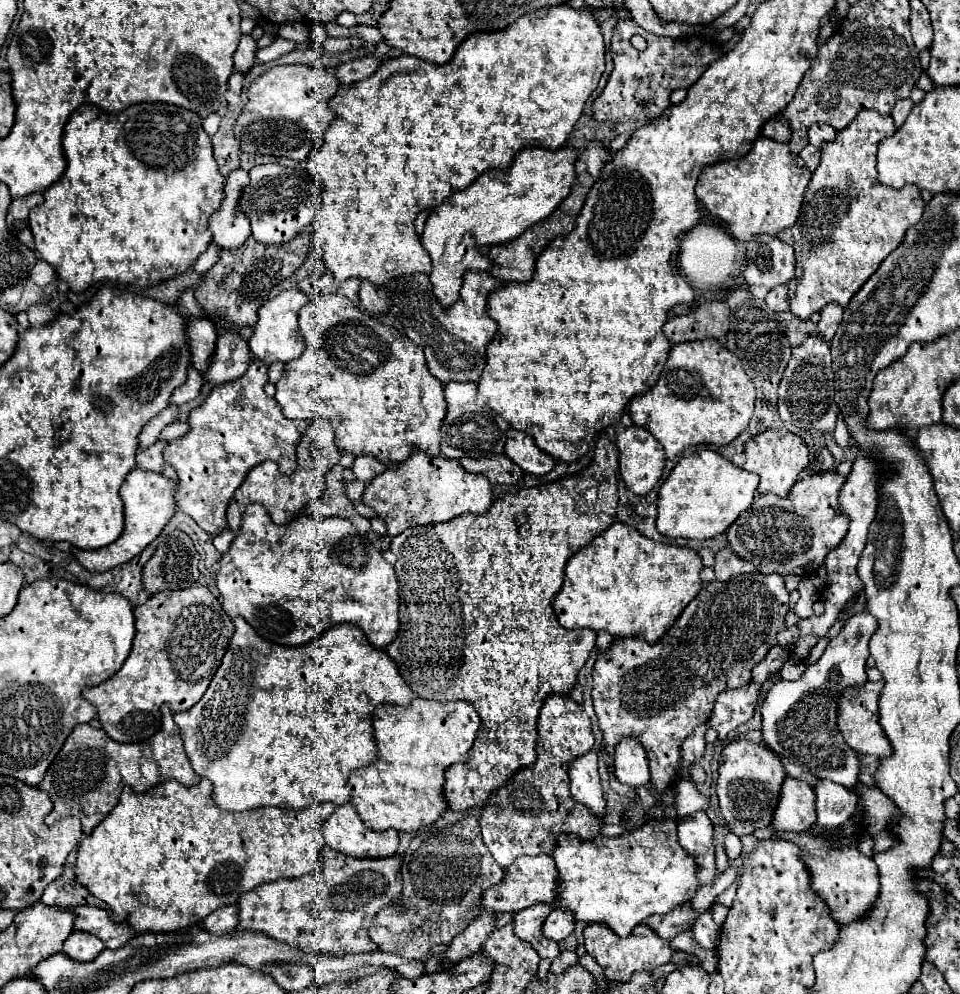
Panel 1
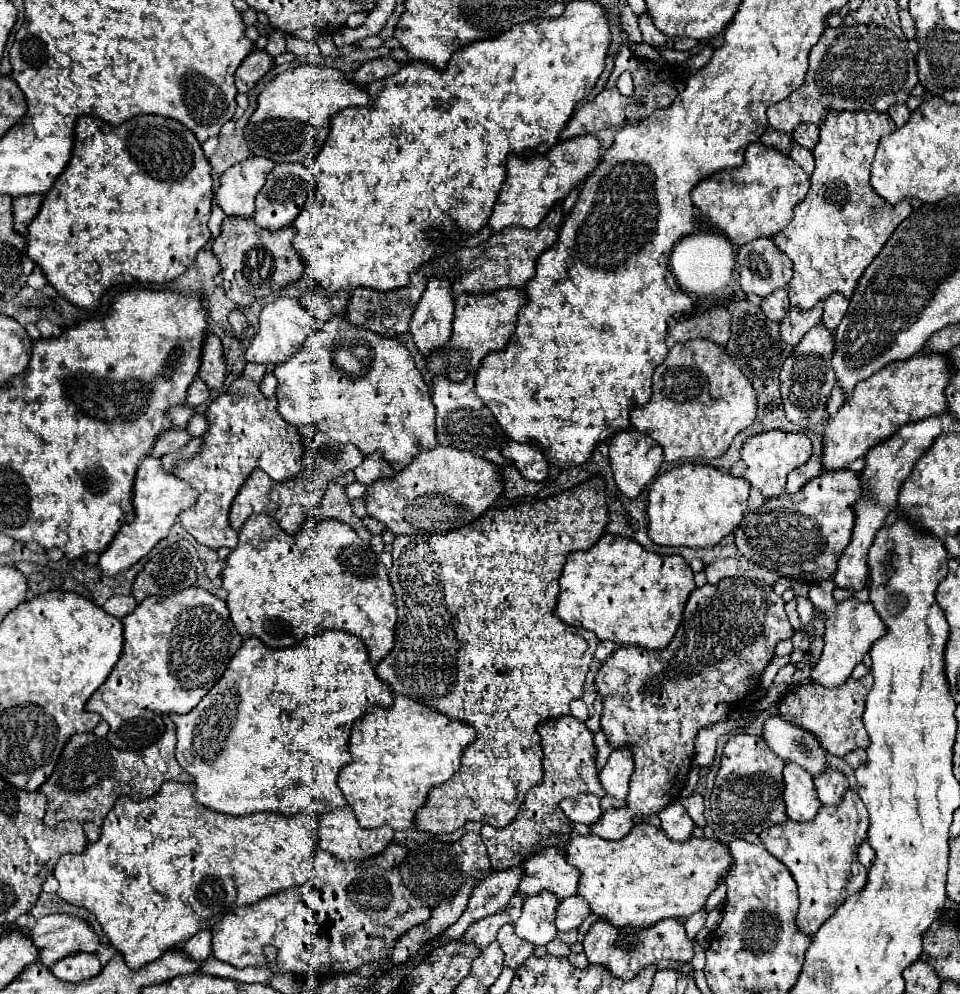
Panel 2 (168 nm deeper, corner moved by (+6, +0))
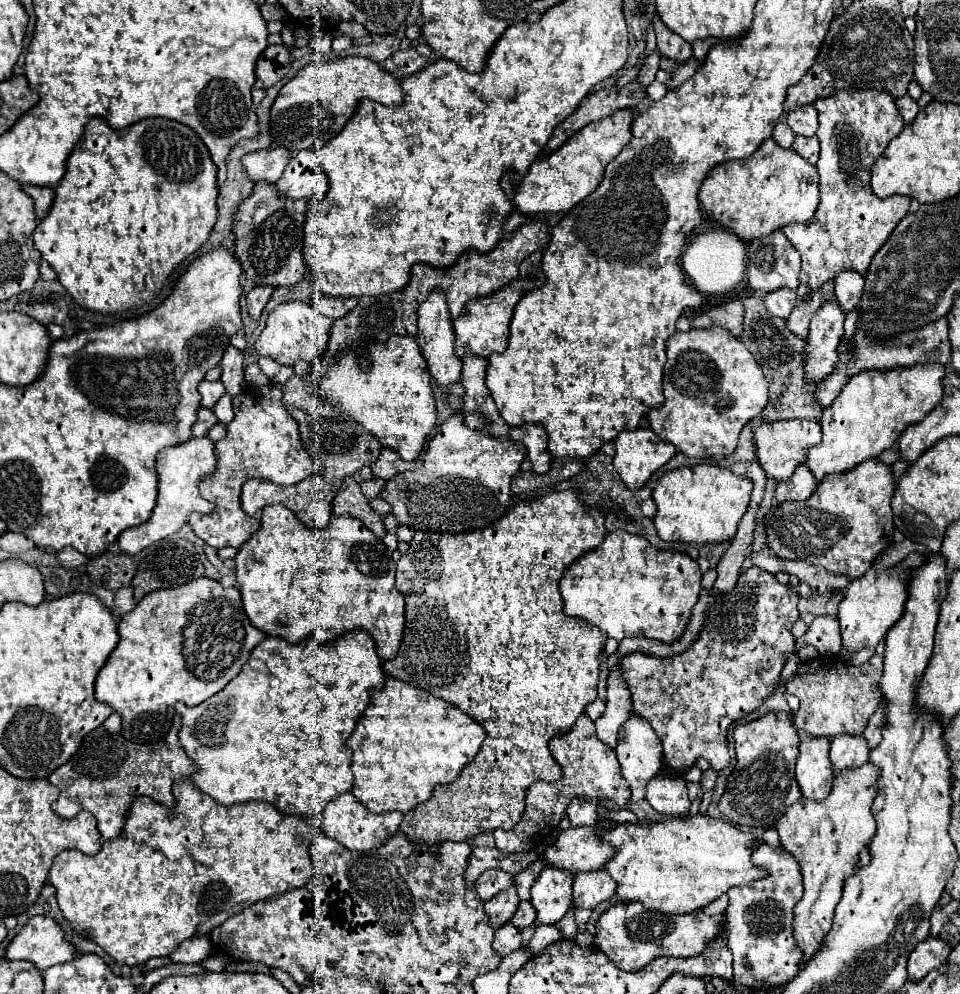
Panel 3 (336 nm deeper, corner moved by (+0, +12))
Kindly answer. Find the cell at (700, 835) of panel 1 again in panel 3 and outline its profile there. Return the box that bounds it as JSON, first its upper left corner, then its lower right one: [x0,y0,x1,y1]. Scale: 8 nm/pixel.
[646,775,690,817]

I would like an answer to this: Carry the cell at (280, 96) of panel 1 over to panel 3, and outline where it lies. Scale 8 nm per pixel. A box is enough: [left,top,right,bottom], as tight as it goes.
[270,57,404,151]

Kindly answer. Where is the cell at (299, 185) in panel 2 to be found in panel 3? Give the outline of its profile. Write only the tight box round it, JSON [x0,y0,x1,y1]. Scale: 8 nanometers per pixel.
[276,150,328,199]

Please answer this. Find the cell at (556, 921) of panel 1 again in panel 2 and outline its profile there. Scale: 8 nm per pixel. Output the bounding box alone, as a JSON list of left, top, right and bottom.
[556,895,590,931]

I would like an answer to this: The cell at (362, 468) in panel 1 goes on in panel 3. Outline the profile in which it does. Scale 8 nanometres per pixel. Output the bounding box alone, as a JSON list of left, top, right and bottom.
[372,447,416,481]

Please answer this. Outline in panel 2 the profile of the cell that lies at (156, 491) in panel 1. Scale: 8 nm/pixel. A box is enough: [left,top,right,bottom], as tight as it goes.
[100,457,198,575]

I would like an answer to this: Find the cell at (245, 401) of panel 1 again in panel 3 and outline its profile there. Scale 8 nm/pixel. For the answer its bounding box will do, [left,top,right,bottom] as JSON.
[188,385,314,549]

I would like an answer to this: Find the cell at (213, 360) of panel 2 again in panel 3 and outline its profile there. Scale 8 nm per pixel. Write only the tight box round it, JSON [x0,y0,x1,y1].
[220,345,246,397]

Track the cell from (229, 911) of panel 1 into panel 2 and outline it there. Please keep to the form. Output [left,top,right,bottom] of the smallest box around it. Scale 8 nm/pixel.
[182,929,212,961]

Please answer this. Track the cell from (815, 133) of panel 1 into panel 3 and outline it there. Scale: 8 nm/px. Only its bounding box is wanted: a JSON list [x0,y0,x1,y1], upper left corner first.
[786,105,818,137]

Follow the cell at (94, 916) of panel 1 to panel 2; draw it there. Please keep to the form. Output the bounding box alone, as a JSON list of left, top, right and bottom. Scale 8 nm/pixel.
[28,915,100,967]

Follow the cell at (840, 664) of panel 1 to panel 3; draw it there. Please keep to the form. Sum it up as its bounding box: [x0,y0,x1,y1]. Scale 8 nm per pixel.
[838,569,908,653]

